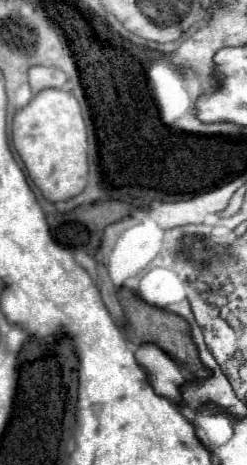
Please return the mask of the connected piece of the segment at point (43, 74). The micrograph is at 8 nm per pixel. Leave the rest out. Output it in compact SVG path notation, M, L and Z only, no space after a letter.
M33 67L29 69L29 85L33 93L43 89L61 89L67 83L67 75L55 67Z

